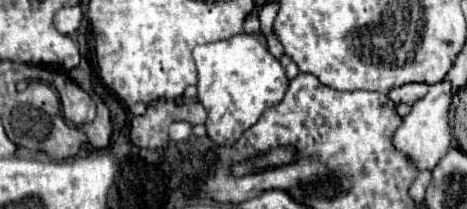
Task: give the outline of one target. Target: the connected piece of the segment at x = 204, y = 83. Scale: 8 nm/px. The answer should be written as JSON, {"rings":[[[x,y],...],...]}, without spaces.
{"rings":[[[238,34],[228,40],[196,46],[192,56],[198,70],[198,100],[208,112],[208,138],[216,146],[232,146],[256,124],[268,106],[278,104],[286,94],[286,72],[258,36]]]}

